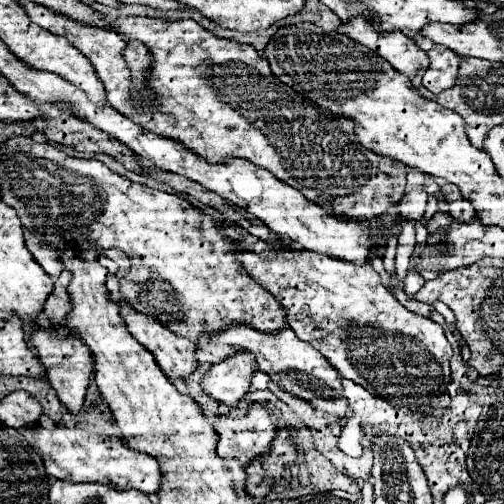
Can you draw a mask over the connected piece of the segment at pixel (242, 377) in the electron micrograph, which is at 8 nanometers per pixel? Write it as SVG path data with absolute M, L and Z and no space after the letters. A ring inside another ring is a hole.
M236 353L234 357L210 367L202 381L202 389L216 401L226 403L228 407L238 407L238 403L250 391L250 381L256 371L258 365L252 353Z

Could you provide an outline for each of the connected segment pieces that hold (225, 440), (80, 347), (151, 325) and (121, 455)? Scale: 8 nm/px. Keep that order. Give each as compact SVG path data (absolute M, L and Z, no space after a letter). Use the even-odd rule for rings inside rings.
M254 403L246 415L218 417L218 457L236 457L244 467L254 459L262 459L276 437L276 425L268 411Z
M38 329L32 333L32 345L38 353L40 363L46 367L46 377L50 381L50 385L54 387L58 399L70 409L70 413L80 413L82 405L84 405L84 397L86 397L86 389L90 383L90 375L92 375L92 353L90 349L72 335L58 335L46 329Z
M126 301L120 303L120 309L122 309L120 315L124 317L128 331L154 355L158 367L164 371L164 375L166 375L172 383L174 383L176 379L186 379L186 377L190 377L190 375L196 371L196 367L198 367L198 361L196 361L196 357L194 357L196 343L192 343L192 341L188 341L188 339L182 339L182 337L176 337L174 333L170 333L170 329L164 329L164 325L160 325L158 321L152 321L152 317L146 317L146 315L134 311L134 307L132 307L130 303L126 303Z
M42 425L34 429L20 429L20 433L34 445L44 461L46 473L60 481L70 483L102 483L112 485L122 491L138 489L146 495L160 491L160 467L152 455L132 451L122 441L114 437L100 437L86 429L68 429L56 425L54 429L44 429Z

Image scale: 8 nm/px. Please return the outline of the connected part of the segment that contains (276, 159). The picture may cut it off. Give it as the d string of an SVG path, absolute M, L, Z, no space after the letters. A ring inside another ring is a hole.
M24 1L22 7L36 25L40 25L42 29L54 35L66 35L66 39L92 61L98 77L106 87L108 101L116 111L124 113L144 129L154 131L156 135L180 141L182 145L186 145L186 149L200 155L208 163L228 163L230 159L236 157L246 159L250 163L268 169L286 185L300 189L300 193L304 193L306 199L326 207L336 215L350 219L370 221L386 213L392 205L400 203L400 199L406 193L408 171L404 165L398 165L394 159L388 157L382 159L380 155L364 149L364 145L358 143L358 137L354 133L354 123L350 119L318 107L302 93L280 83L280 79L272 75L268 67L268 59L250 45L240 45L230 39L214 37L210 31L202 29L192 19L164 21L150 17L120 17L112 21L112 29L90 29L88 25L68 21L68 17L52 13L50 9L44 9L42 5L36 3ZM122 35L126 39L144 41L144 45L148 45L154 57L154 65L150 71L152 75L146 83L146 89L150 89L150 93L156 93L156 101L158 101L156 107L130 105L132 83L130 83L130 69L124 65L122 51L126 41L122 39Z

